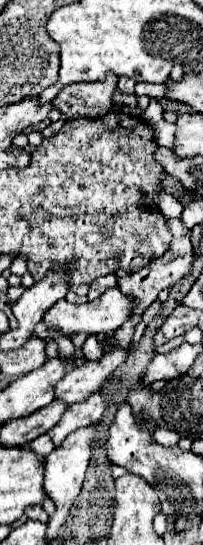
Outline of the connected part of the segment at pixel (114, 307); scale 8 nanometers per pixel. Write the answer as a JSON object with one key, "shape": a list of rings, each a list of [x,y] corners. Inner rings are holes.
{"shape":[[[118,287],[106,289],[106,293],[94,301],[88,301],[84,305],[72,305],[66,299],[56,301],[44,315],[44,323],[48,325],[48,329],[60,331],[66,337],[76,335],[76,333],[88,333],[88,335],[98,335],[98,333],[114,333],[130,315],[132,315],[132,299],[122,295]]]}

